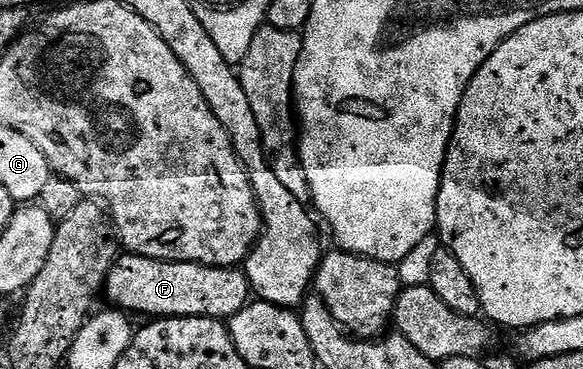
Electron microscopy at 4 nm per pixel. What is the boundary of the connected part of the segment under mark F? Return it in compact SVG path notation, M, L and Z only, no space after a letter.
M121 253L110 268L106 293L113 307L125 312L161 318L233 318L250 301L250 287L243 269L203 266L197 262L167 262L141 254Z

